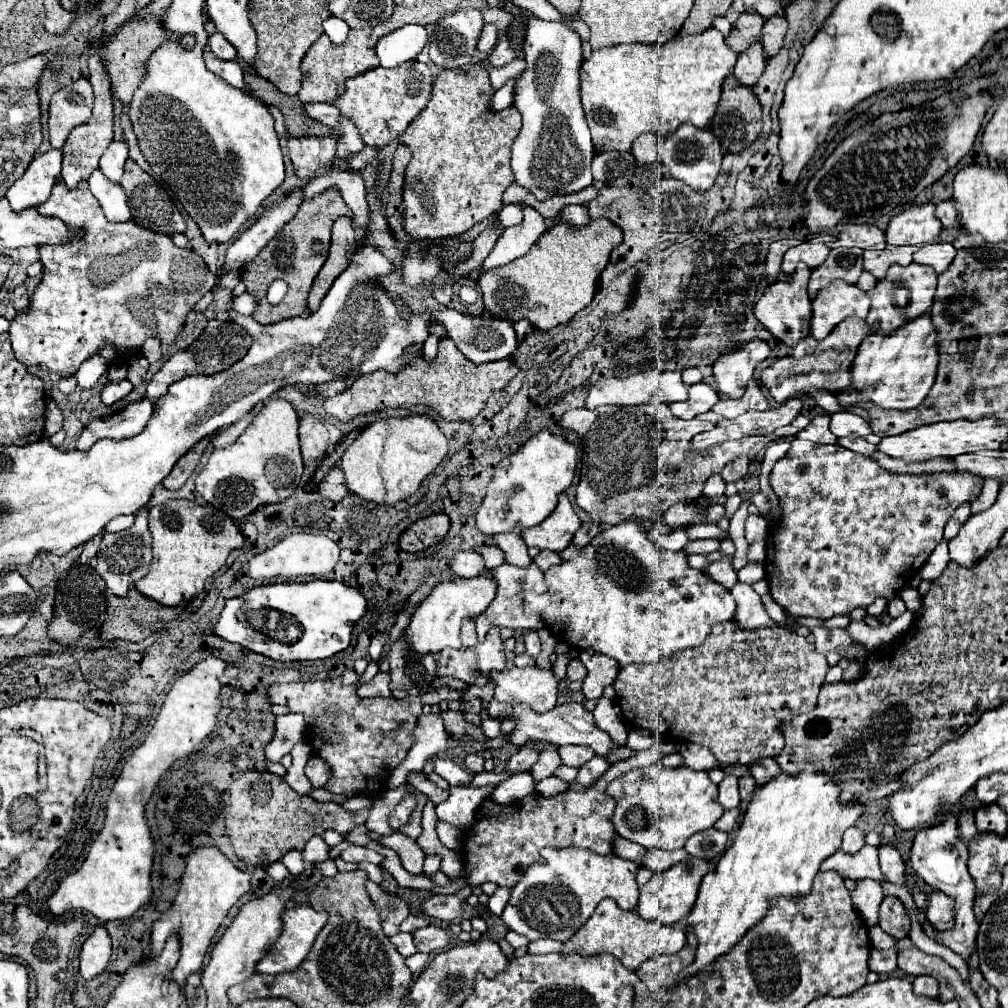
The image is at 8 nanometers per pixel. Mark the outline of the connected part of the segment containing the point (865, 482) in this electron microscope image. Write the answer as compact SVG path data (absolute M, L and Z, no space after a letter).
M791 440L791 448L789 452L777 460L777 464L773 466L773 472L769 476L771 488L779 500L779 508L781 508L781 522L769 530L767 534L767 560L765 560L765 580L769 584L769 594L771 598L785 610L787 614L787 628L789 630L797 630L797 620L799 618L821 618L821 620L829 620L833 616L839 614L849 614L859 606L869 606L873 604L877 598L889 598L897 592L901 592L905 586L909 586L917 566L921 570L921 566L929 560L931 552L935 550L935 546L943 540L943 528L949 522L949 518L953 516L953 512L965 504L965 502L973 502L983 488L983 478L977 478L973 474L965 474L965 472L943 472L943 474L923 474L923 476L907 476L907 474L893 474L887 472L883 468L879 468L879 464L869 458L869 456L861 456L861 454L853 454L847 448L839 446L839 444L817 444L811 440Z

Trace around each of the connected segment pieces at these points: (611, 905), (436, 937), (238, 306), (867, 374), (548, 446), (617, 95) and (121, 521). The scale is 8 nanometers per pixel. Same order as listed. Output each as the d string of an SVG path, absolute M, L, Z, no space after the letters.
M601 900L593 916L563 944L561 952L579 952L583 956L609 952L625 968L637 970L649 956L677 954L685 944L685 932L679 926L665 926L661 922L643 920L635 910L621 910L613 900Z
M433 924L413 932L413 938L415 938L417 950L425 952L425 954L433 954L433 952L439 952L449 946L449 934L443 928L433 926Z
M247 292L247 294L241 294L235 298L235 310L239 314L245 314L245 316L251 316L257 308L257 300Z
M927 310L925 314L921 314L921 318L907 322L891 336L869 334L861 342L857 358L851 366L851 374L853 374L851 384L857 386L857 390L863 396L871 398L871 402L879 408L909 410L919 406L929 394L937 376L939 342L937 342L936 330L931 322L931 310Z
M547 428L539 430L519 450L515 450L511 456L507 456L505 460L499 462L499 466L497 466L489 486L487 486L487 494L483 498L483 504L479 506L477 528L483 534L493 536L493 534L499 534L499 532L521 532L525 528L537 526L557 506L557 494L565 492L571 486L573 476L575 476L575 464L577 464L577 446L573 442L569 442L563 436L551 434Z
M715 28L663 44L617 44L593 50L581 64L581 104L595 150L627 152L639 134L663 138L685 122L709 126L721 98L721 84L735 62L737 54Z
M117 516L109 526L105 526L105 532L117 532L121 528L129 528L135 522L135 516Z

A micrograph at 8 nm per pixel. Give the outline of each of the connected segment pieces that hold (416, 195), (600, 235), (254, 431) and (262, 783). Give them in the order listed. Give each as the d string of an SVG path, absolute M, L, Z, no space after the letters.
M503 30L489 58L475 64L469 72L441 70L433 80L433 96L429 104L401 134L399 142L411 150L411 162L405 170L403 224L405 224L405 232L413 240L463 234L477 222L485 220L489 214L501 210L503 206L501 196L505 188L513 182L509 158L511 158L511 144L521 130L521 114L515 110L515 106L509 106L503 112L491 112L489 100L493 96L493 90L489 84L489 76L485 72L485 62L493 66L505 66L513 58L515 58L515 52L509 46L507 30Z
M591 218L579 228L557 222L543 232L543 236L531 246L529 254L505 266L487 270L477 278L483 304L497 318L509 322L527 318L539 330L549 330L557 324L569 322L593 300L597 280L609 262L609 254L621 242L621 228L605 218Z
M283 398L265 400L259 414L253 418L253 422L245 428L245 432L237 438L235 444L231 444L227 448L215 448L213 450L207 464L197 474L197 480L195 480L197 492L205 498L207 504L221 508L233 520L241 520L241 518L249 516L259 506L287 500L295 492L295 488L299 486L301 472L303 472L303 458L299 452L297 426L299 426L299 416L287 400L283 400Z
M249 770L231 784L231 804L225 812L225 828L235 848L235 854L249 866L267 866L281 860L289 850L303 852L313 836L325 830L345 834L355 826L365 824L369 810L347 812L337 802L315 802L309 796L297 794L281 776L271 772Z

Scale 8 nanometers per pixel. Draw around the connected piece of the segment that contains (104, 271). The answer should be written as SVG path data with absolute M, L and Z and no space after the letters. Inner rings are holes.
M57 182L49 198L37 206L37 212L61 218L71 228L71 238L65 244L39 246L39 256L45 266L43 280L31 296L29 312L17 314L11 322L9 338L13 352L25 366L45 366L57 376L73 376L81 362L105 344L113 344L119 358L127 358L149 336L157 336L163 344L171 344L181 332L185 316L191 312L195 302L219 282L219 276L209 272L203 258L189 248L175 246L171 236L151 232L131 220L109 222L101 204L89 192L87 182L79 182L75 188L67 188L65 182ZM79 230L83 230L83 236L75 236Z

